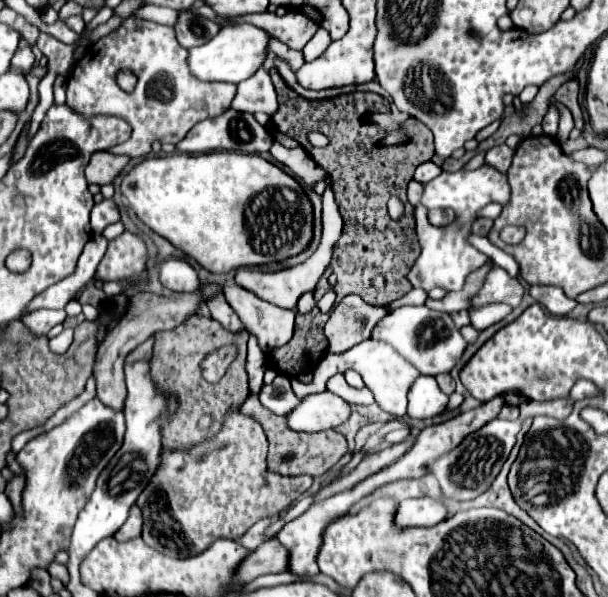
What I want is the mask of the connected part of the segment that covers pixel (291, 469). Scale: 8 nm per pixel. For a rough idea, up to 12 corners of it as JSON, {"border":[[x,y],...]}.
{"border":[[249,394],[241,410],[269,440],[267,468],[321,476],[347,452],[335,432],[295,432]]}

